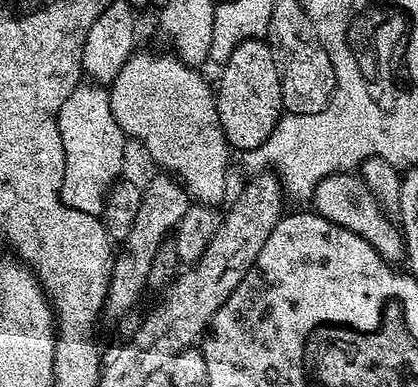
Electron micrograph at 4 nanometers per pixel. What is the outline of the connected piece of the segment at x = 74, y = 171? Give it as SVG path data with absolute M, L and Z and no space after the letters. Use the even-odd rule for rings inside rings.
M94 82L79 83L58 110L58 129L64 145L62 201L72 206L72 210L101 213L106 193L123 175L122 163L126 160L126 135L112 114L109 91ZM81 152L98 152L98 169L95 172L85 172L78 165Z

